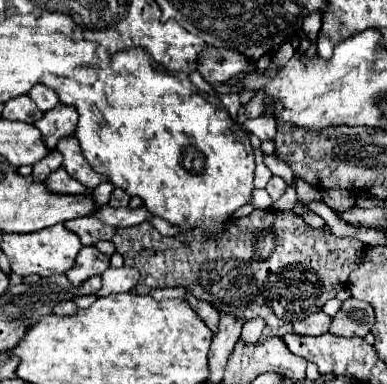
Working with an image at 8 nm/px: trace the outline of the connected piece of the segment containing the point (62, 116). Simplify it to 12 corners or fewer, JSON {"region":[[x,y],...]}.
{"region":[[58,103],[36,123],[46,147],[74,135],[78,111]]}

